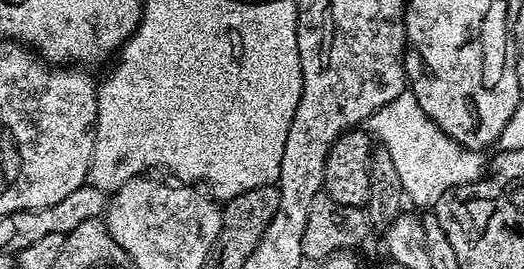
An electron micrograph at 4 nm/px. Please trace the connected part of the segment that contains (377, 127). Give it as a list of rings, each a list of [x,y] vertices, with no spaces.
[[[410,89],[394,97],[394,101],[386,101],[382,109],[366,120],[366,127],[378,143],[380,138],[379,146],[390,153],[390,159],[394,161],[398,177],[402,180],[405,200],[409,204],[428,207],[424,209],[435,208],[442,193],[465,187],[478,178],[477,156],[454,142],[433,119],[426,117],[422,105],[418,105],[418,97],[414,97]]]

